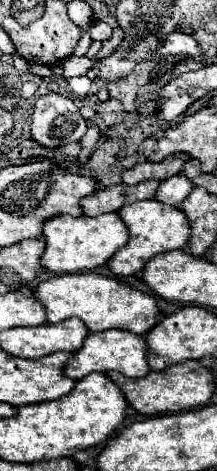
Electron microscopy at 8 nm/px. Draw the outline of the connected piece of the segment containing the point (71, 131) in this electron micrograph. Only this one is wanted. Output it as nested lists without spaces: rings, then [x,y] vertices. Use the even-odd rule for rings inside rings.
[[[59,93],[37,97],[31,113],[31,137],[43,147],[61,147],[81,141],[87,123],[77,105]]]

